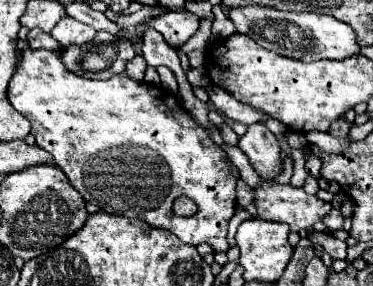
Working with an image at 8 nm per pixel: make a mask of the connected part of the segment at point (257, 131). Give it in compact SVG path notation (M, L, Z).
M261 123L247 127L247 133L239 139L239 149L247 155L251 167L267 181L273 181L283 171L283 157L277 137Z

